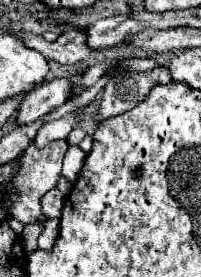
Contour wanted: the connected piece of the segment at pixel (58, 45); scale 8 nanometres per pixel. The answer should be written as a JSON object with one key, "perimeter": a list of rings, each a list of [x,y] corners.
{"perimeter":[[[72,28],[60,34],[60,38],[50,44],[40,36],[24,36],[24,34],[16,34],[18,38],[24,40],[26,46],[42,52],[46,56],[46,60],[56,60],[60,64],[76,64],[76,62],[84,62],[90,60],[90,56],[100,54],[100,50],[94,50],[88,46],[88,36],[86,36],[86,28]]]}

